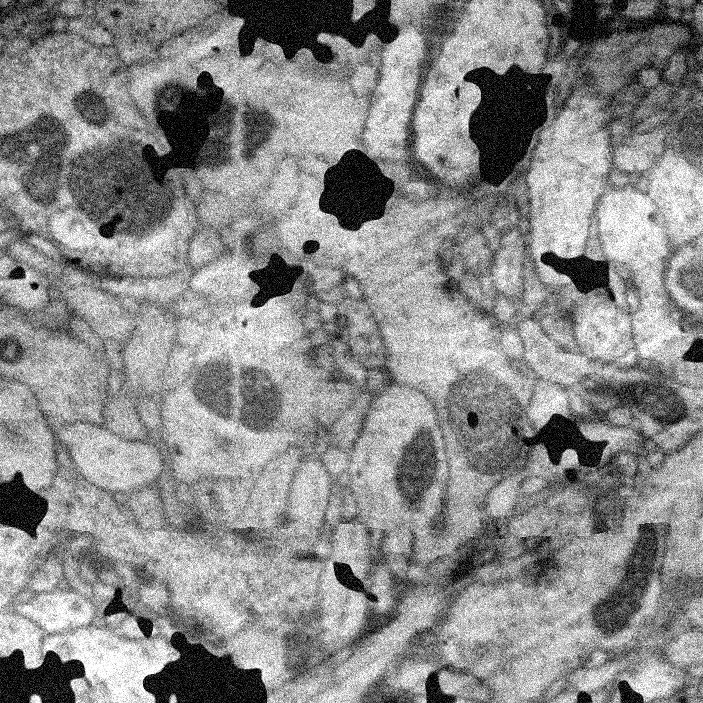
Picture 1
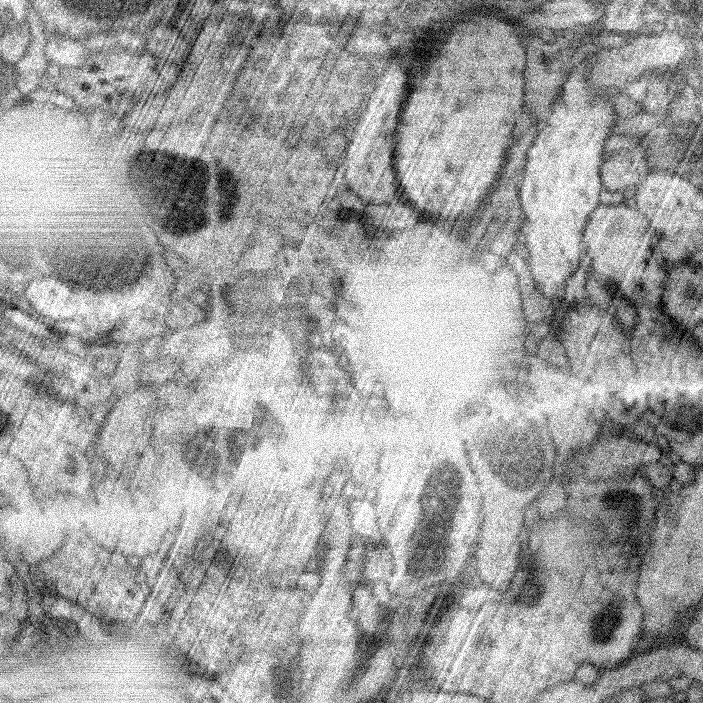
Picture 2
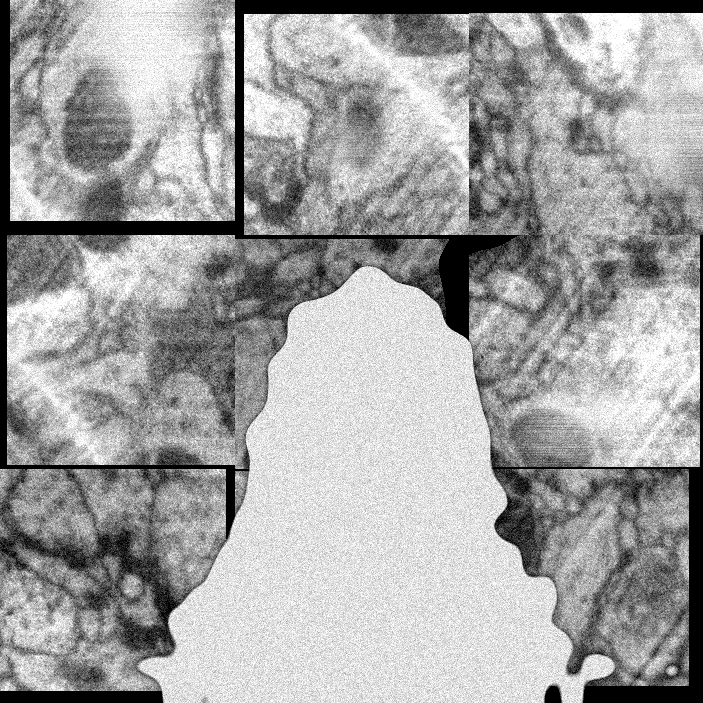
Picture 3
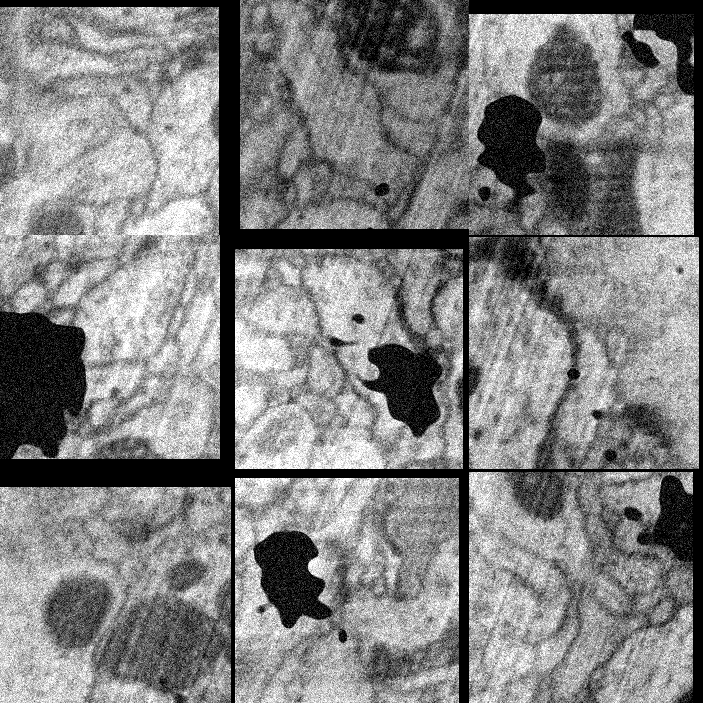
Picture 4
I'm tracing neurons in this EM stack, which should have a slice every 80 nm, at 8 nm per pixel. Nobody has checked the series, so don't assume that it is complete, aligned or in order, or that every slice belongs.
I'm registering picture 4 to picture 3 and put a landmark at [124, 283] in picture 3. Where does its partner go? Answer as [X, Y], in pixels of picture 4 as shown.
[49, 682]

